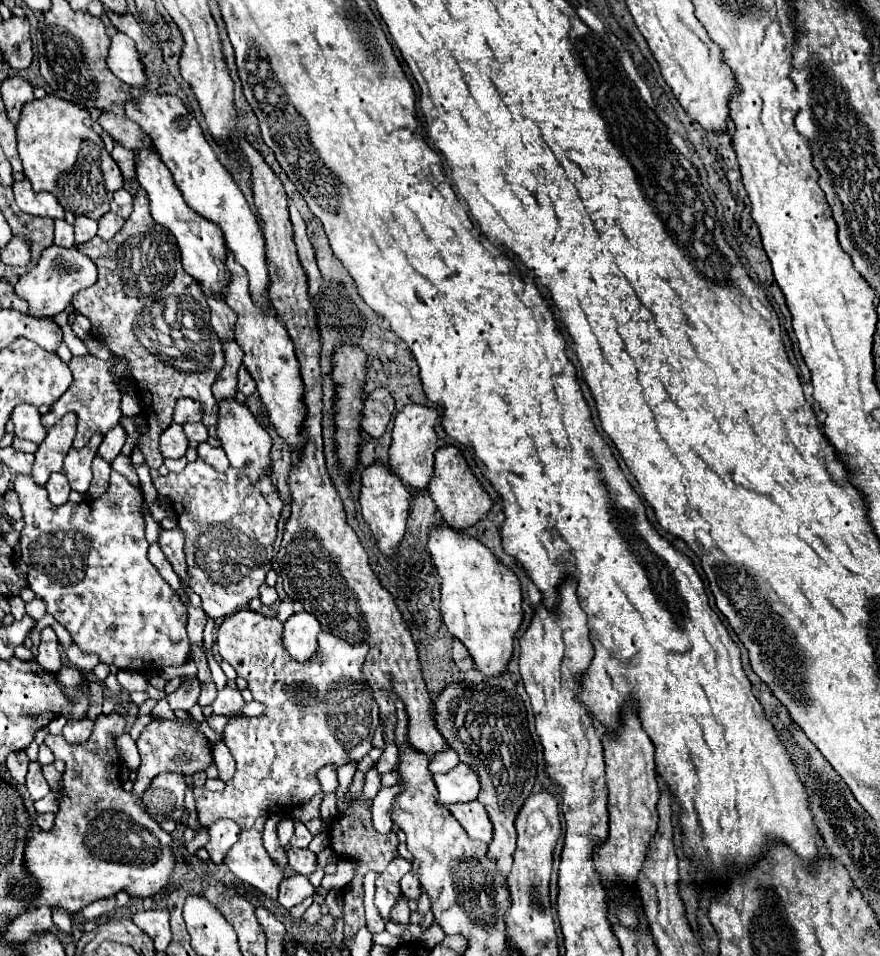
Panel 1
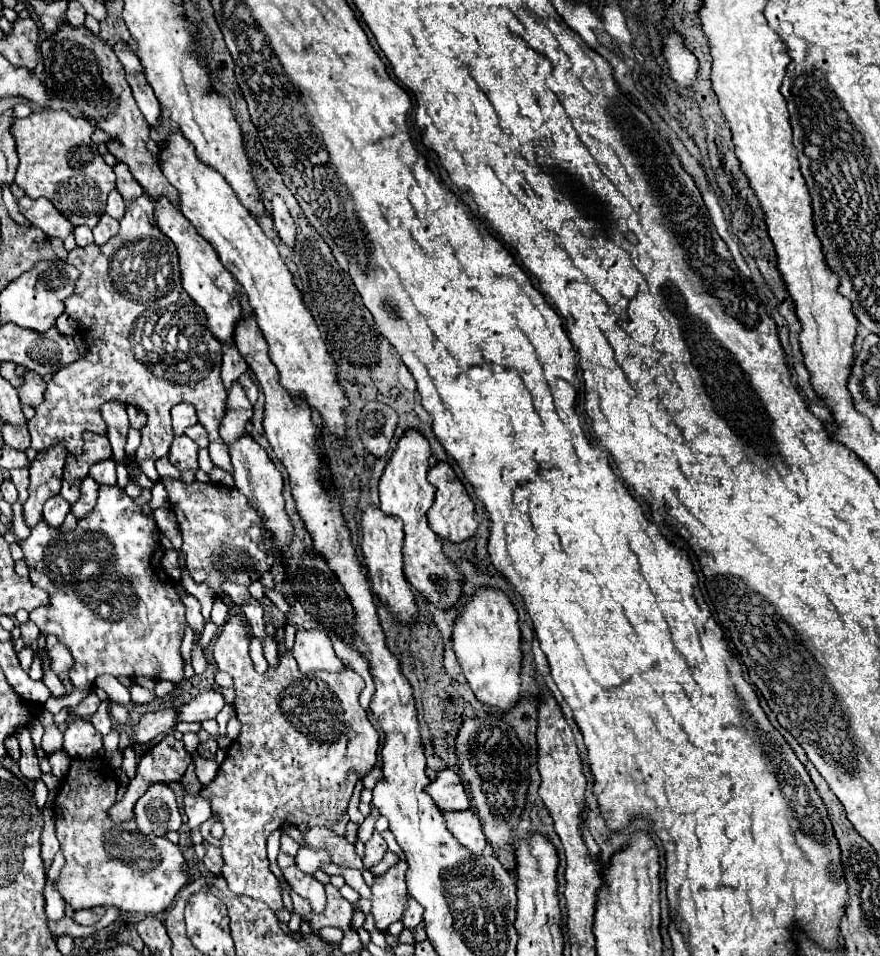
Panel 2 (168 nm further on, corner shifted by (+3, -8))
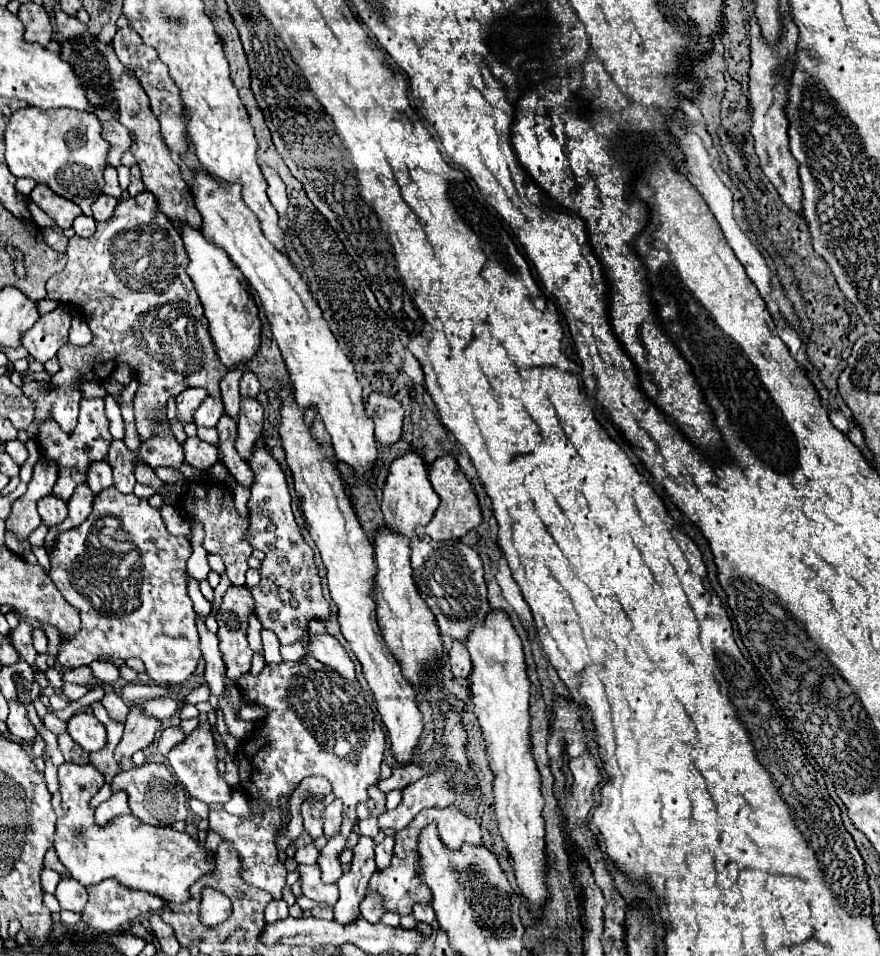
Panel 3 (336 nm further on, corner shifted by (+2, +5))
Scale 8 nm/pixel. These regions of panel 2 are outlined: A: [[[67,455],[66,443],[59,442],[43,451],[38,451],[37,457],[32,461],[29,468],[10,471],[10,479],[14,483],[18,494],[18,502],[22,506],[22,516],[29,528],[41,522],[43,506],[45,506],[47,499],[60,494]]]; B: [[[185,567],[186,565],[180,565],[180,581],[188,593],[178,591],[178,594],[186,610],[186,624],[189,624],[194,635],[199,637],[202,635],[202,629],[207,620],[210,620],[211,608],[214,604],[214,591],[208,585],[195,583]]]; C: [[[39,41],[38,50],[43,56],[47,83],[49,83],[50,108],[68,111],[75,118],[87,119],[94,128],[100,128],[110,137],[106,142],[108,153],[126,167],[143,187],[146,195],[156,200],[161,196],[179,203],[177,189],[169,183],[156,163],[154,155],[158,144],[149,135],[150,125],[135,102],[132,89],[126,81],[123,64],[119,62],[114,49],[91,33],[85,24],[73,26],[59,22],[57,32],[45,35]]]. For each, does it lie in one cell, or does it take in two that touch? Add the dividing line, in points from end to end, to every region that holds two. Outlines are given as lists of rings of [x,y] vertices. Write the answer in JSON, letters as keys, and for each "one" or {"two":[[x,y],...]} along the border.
{"A":{"two":[[29,468],[27,498],[23,505]]},"B":{"two":[[188,593],[190,592],[198,600],[201,616],[205,624]]},"C":"one"}

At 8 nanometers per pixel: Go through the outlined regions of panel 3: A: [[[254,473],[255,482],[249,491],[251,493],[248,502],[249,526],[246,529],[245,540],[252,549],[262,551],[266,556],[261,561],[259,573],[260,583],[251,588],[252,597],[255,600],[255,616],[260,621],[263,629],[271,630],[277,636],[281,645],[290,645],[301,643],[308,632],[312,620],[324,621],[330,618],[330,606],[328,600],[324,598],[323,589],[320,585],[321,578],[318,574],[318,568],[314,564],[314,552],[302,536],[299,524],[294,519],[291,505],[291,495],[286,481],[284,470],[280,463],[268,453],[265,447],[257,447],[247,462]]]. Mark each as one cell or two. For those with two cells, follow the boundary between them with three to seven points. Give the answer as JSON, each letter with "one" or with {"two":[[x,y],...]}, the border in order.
{"A":"one"}

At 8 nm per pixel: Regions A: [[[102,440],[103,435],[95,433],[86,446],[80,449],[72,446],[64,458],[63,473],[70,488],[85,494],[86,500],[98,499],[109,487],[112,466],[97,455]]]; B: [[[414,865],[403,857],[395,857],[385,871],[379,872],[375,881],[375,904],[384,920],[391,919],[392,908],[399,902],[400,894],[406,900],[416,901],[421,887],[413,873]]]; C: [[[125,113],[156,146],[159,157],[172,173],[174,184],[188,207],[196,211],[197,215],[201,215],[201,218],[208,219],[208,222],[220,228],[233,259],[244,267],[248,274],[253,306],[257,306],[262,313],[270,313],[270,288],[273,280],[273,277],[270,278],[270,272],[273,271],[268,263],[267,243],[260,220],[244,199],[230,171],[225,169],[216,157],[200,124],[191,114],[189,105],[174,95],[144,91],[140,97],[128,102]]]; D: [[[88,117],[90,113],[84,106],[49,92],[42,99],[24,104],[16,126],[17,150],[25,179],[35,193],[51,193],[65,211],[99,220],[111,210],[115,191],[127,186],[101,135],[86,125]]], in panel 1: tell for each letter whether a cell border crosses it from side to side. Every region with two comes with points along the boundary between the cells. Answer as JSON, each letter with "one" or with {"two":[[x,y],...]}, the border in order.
{"A":{"two":[[96,454],[90,466],[92,475],[89,487],[85,493]]},"B":{"two":[[412,869],[399,881],[401,893]]},"C":"one","D":"one"}

